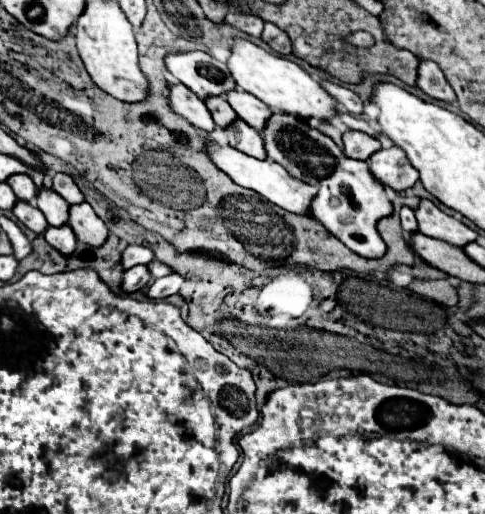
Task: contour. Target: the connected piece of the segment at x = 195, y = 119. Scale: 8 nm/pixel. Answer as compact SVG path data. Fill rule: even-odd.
M181 82L169 86L167 100L169 100L171 110L177 116L181 116L187 122L191 122L193 126L197 126L197 128L201 128L205 132L215 128L215 122L213 122L213 118L211 118L211 114L207 110L207 106L187 86L181 86Z

